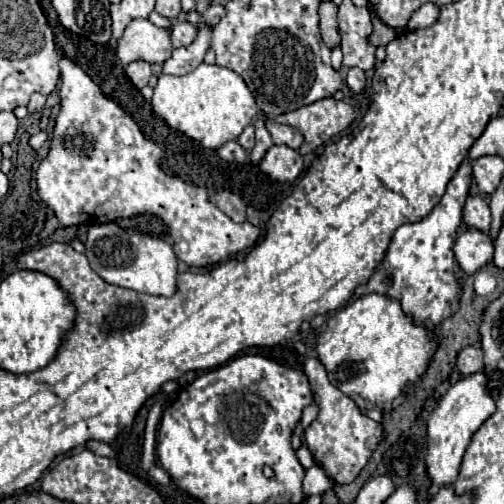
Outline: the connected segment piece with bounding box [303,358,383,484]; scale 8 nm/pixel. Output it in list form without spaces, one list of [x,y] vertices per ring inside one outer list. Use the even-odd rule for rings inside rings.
[[[305,358],[303,372],[307,374],[311,390],[315,394],[315,402],[319,404],[319,416],[305,430],[305,444],[311,450],[315,462],[321,464],[321,468],[333,482],[351,484],[371,458],[375,446],[381,440],[383,428],[379,422],[363,416],[355,402],[329,382],[327,372],[317,358]]]

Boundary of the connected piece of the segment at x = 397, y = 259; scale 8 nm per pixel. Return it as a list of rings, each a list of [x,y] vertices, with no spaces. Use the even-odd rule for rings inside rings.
[[[465,162],[459,166],[457,174],[447,186],[445,196],[431,210],[429,216],[425,216],[419,222],[409,222],[397,228],[397,232],[391,238],[385,258],[381,260],[373,276],[365,284],[355,288],[353,298],[361,298],[371,292],[393,298],[401,304],[403,312],[415,324],[421,324],[427,330],[433,330],[435,326],[441,324],[441,320],[449,318],[459,304],[459,282],[453,272],[455,256],[451,248],[457,238],[457,228],[461,226],[461,210],[469,194],[469,184],[471,184],[471,166]],[[387,272],[393,276],[391,284],[381,282]]]

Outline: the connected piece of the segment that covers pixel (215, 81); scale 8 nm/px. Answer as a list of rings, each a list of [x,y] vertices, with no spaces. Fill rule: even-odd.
[[[199,64],[191,74],[167,76],[161,74],[153,90],[153,112],[161,116],[171,128],[183,132],[203,148],[219,150],[225,142],[237,140],[247,124],[257,118],[257,104],[239,74],[229,68]]]

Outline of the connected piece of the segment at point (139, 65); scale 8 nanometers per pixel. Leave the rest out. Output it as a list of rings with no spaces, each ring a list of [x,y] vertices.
[[[135,60],[135,62],[127,64],[127,66],[125,66],[125,72],[127,72],[129,80],[131,80],[137,88],[147,86],[147,82],[149,82],[149,78],[151,78],[151,66],[149,66],[147,62],[143,62],[143,60]]]

